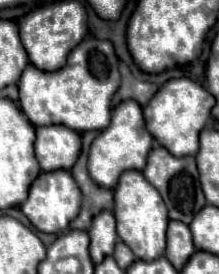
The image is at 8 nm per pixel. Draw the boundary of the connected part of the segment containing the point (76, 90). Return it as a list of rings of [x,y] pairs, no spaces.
[[[88,35],[68,57],[68,63],[52,73],[28,65],[18,81],[20,107],[32,125],[66,125],[78,133],[106,129],[110,125],[112,95],[120,87],[118,59],[112,43]]]

